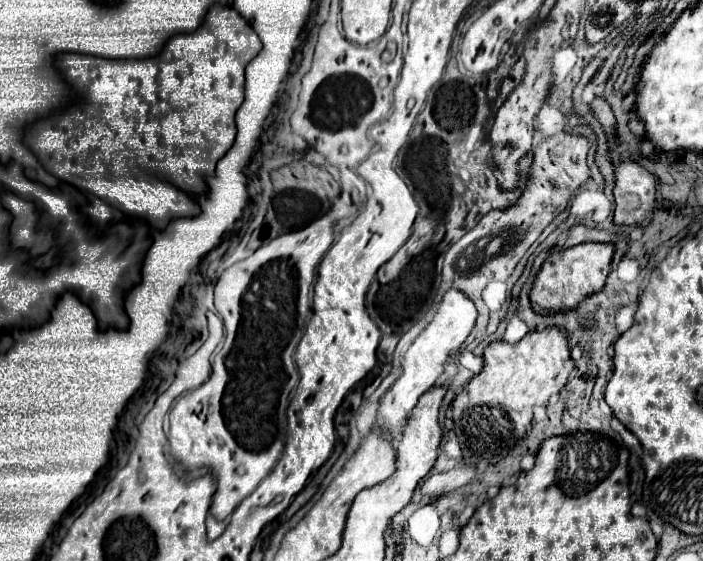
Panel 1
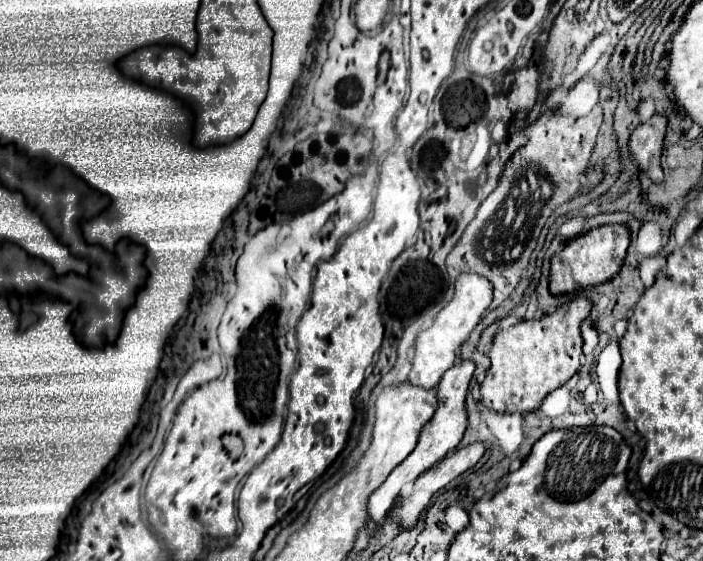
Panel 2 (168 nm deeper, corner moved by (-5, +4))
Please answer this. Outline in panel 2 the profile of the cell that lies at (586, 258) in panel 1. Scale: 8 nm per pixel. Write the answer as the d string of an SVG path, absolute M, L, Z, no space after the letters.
M603 225L595 231L587 231L581 237L571 239L563 251L555 253L551 259L549 289L553 295L573 293L581 287L591 287L615 277L623 265L631 243L631 231L627 225Z

